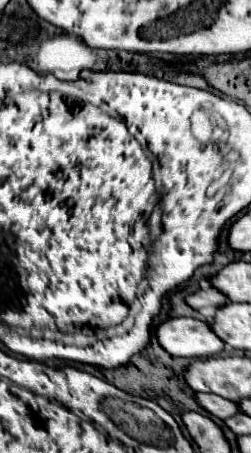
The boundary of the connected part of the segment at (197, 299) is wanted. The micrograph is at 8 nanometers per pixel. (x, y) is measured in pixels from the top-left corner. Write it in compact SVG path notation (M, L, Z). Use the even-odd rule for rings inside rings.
M213 287L197 291L193 295L187 295L187 299L185 299L185 303L197 310L207 321L213 321L213 315L215 315L219 305L223 305L225 301L227 301L225 295L221 295Z

